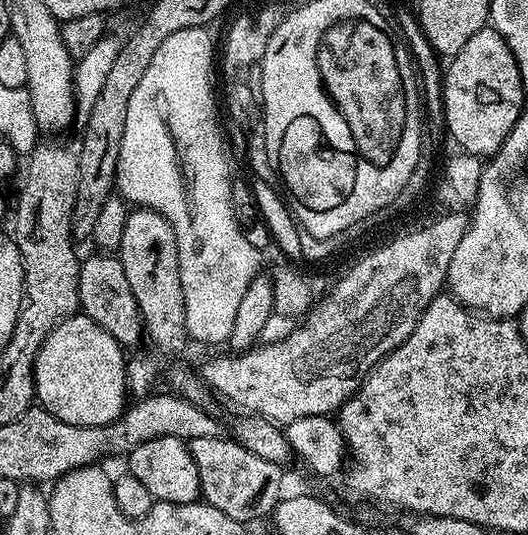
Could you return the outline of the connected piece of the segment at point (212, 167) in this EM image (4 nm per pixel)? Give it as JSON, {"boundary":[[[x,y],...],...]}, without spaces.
{"boundary":[[[192,26],[183,32],[175,32],[159,44],[155,52],[155,60],[147,64],[147,72],[143,72],[143,80],[139,80],[139,88],[131,96],[131,104],[127,104],[127,128],[123,128],[123,144],[119,148],[119,160],[117,161],[117,181],[115,190],[126,203],[137,208],[154,210],[162,214],[171,224],[175,232],[175,244],[179,248],[179,276],[183,288],[183,300],[185,301],[185,315],[187,316],[187,328],[189,338],[197,342],[221,342],[228,343],[231,324],[235,324],[235,312],[239,308],[239,300],[243,300],[243,292],[247,292],[247,284],[258,277],[261,266],[262,251],[251,248],[251,244],[243,237],[243,232],[233,215],[231,208],[231,192],[233,182],[229,178],[229,162],[225,159],[225,142],[221,139],[221,126],[217,123],[217,102],[213,99],[213,38],[208,29]]]}

